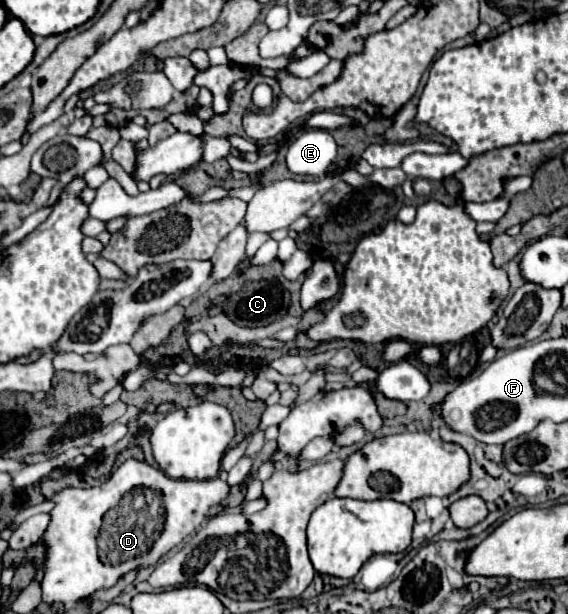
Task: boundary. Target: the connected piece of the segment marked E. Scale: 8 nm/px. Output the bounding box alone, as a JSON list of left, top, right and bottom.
[287,129,337,175]

